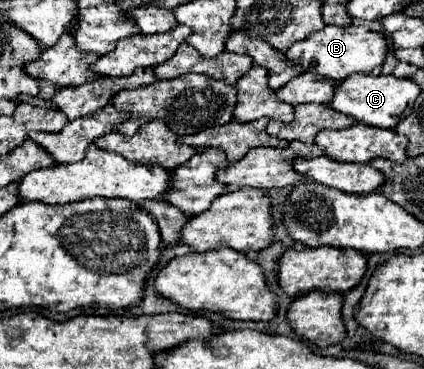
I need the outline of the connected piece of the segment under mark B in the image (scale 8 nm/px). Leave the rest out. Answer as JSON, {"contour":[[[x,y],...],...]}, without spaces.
{"contour":[[[324,26],[322,30],[310,34],[308,38],[296,42],[294,46],[290,46],[290,50],[284,54],[288,62],[292,64],[300,64],[304,72],[312,72],[330,80],[344,80],[346,76],[354,74],[354,72],[362,72],[362,74],[370,74],[376,66],[380,66],[386,58],[388,52],[388,42],[382,34],[378,32],[370,32],[362,26]]]}

